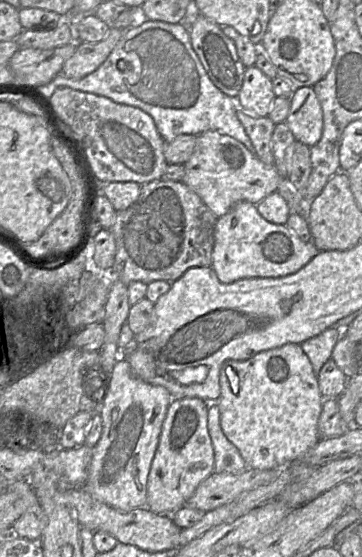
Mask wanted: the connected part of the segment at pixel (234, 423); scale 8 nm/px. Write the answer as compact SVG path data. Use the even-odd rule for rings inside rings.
M285 344L260 352L245 361L225 361L220 369L219 384L221 429L226 438L239 450L248 468L281 469L296 462L319 442L318 419L324 398L319 390L317 375L299 344Z

